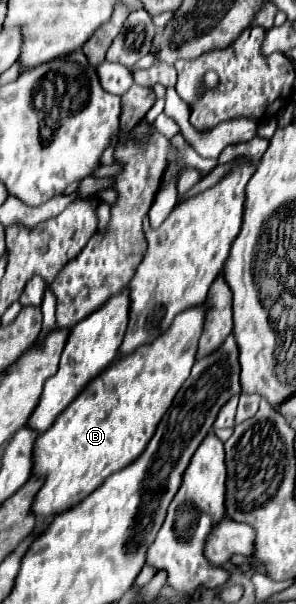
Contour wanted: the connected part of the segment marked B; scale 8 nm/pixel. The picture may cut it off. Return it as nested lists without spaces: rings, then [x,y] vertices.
[[[205,305],[181,311],[159,339],[115,359],[89,381],[83,393],[55,419],[51,429],[37,437],[33,473],[45,477],[45,483],[33,503],[35,515],[49,517],[67,511],[93,493],[109,475],[121,471],[143,453],[161,417],[171,407],[175,393],[189,377],[203,333],[205,313]]]

